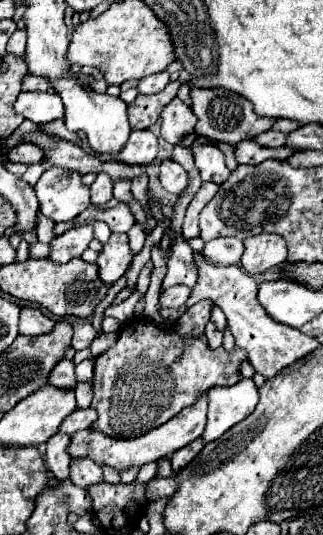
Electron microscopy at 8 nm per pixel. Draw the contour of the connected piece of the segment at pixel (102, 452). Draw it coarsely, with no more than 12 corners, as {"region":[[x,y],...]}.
{"region":[[207,394],[161,428],[117,440],[79,430],[67,454],[129,470],[197,440]]}

